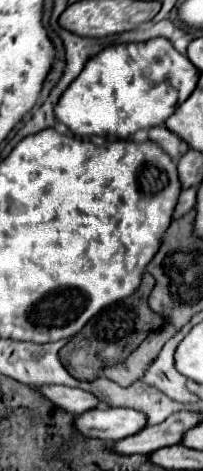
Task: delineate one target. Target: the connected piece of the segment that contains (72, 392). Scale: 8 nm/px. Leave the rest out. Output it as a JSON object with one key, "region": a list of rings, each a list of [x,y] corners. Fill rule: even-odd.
{"region":[[[41,386],[41,394],[57,404],[59,408],[73,412],[73,414],[83,414],[101,404],[101,398],[97,398],[91,392],[85,392],[81,388],[69,388],[69,386]]]}

